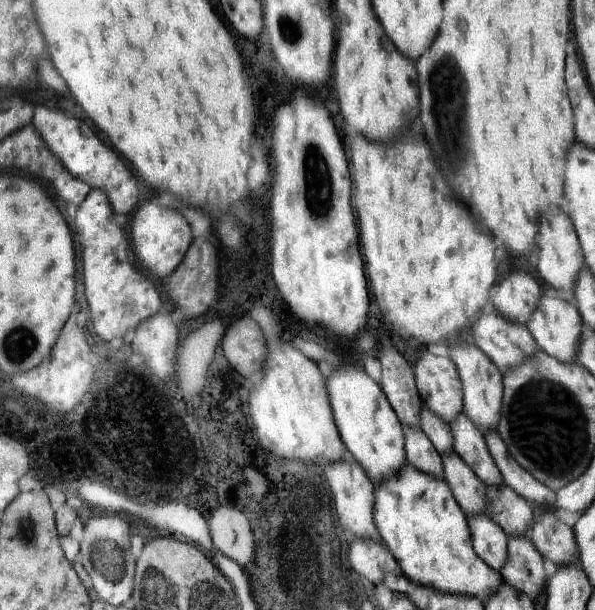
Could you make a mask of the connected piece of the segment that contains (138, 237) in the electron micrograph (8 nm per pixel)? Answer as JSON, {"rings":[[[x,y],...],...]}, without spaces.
{"rings":[[[142,201],[140,207],[136,207],[136,213],[132,220],[133,249],[138,255],[140,263],[160,279],[172,275],[180,262],[187,255],[188,247],[193,237],[190,235],[190,227],[184,221],[180,213],[160,205],[154,205],[150,201]]]}

